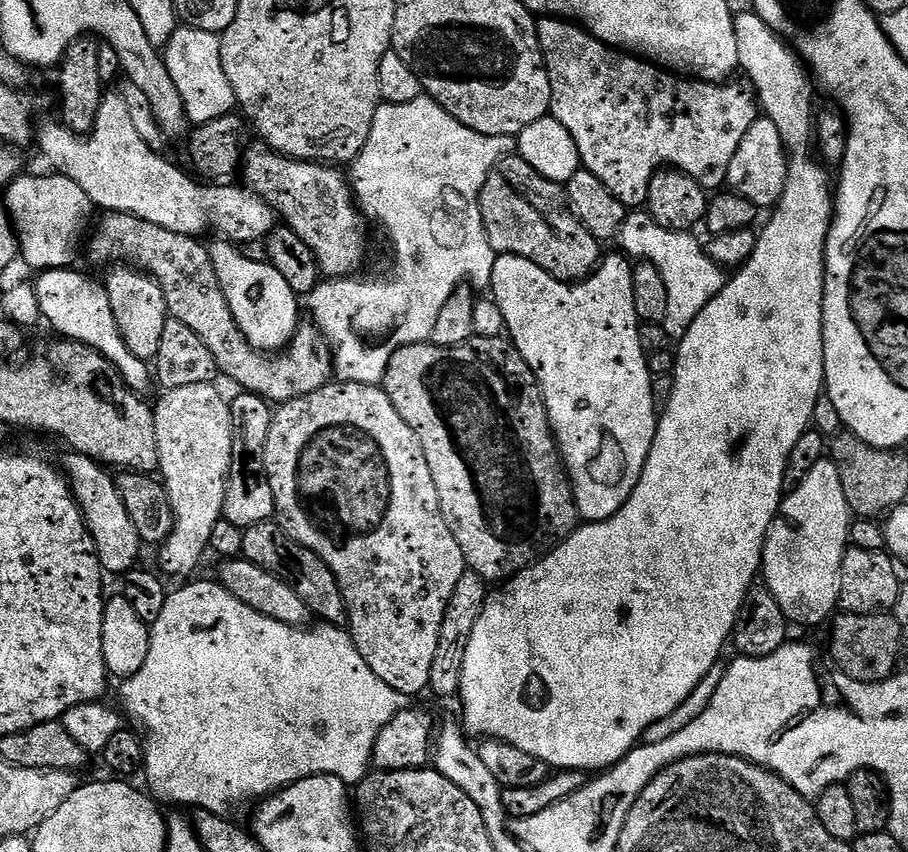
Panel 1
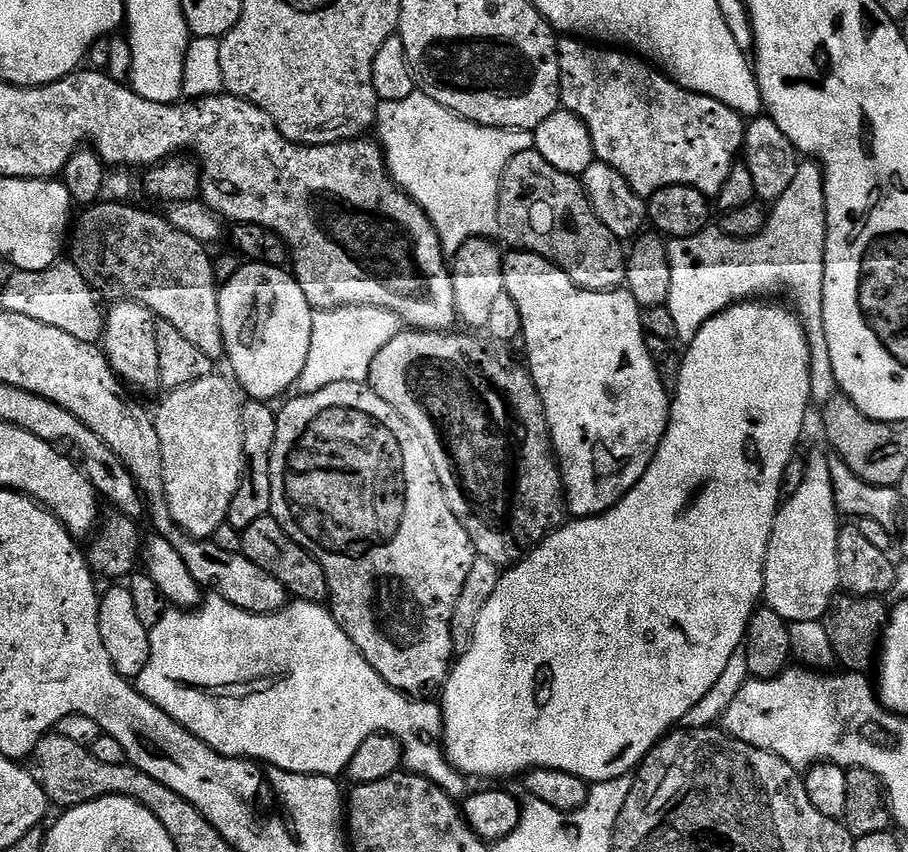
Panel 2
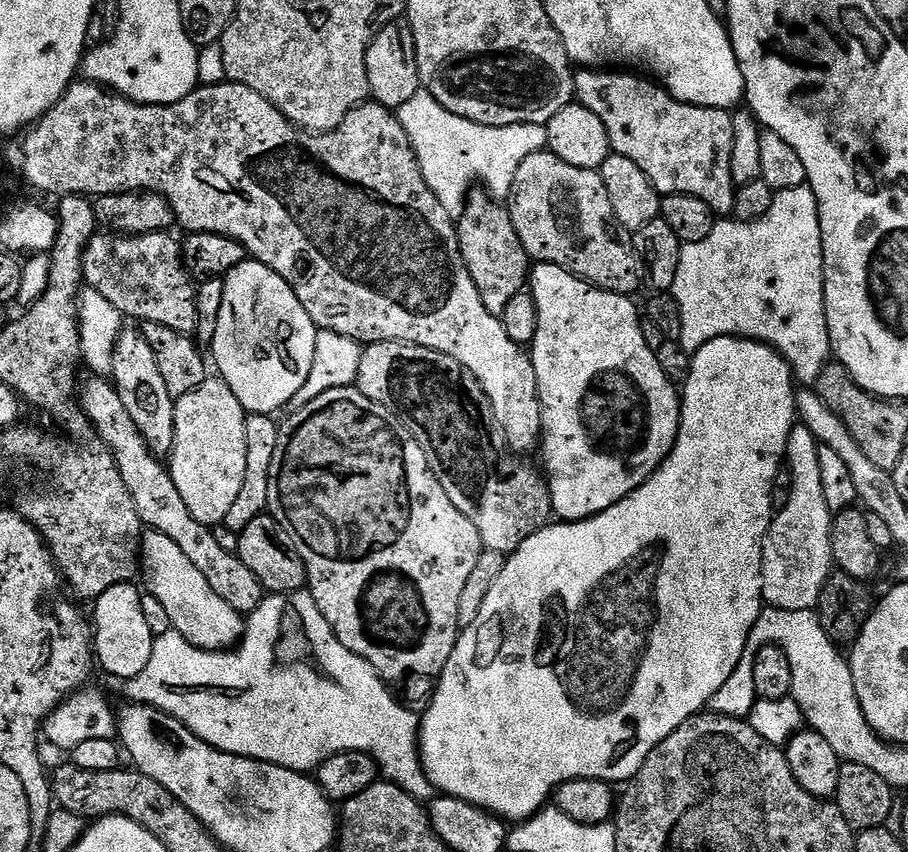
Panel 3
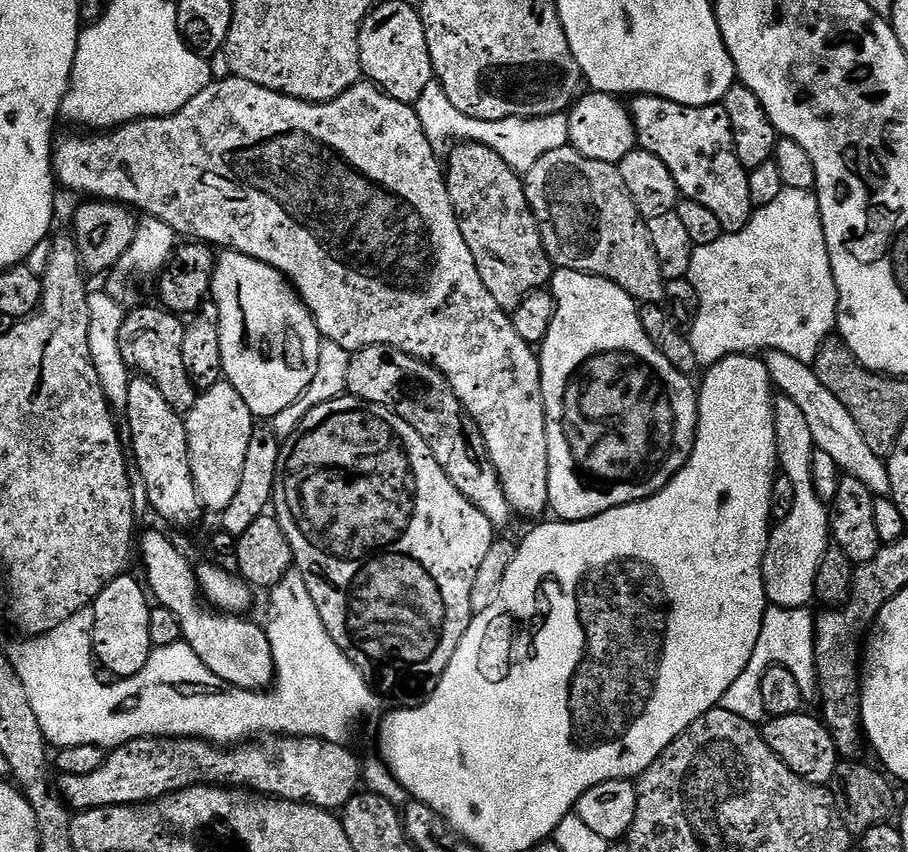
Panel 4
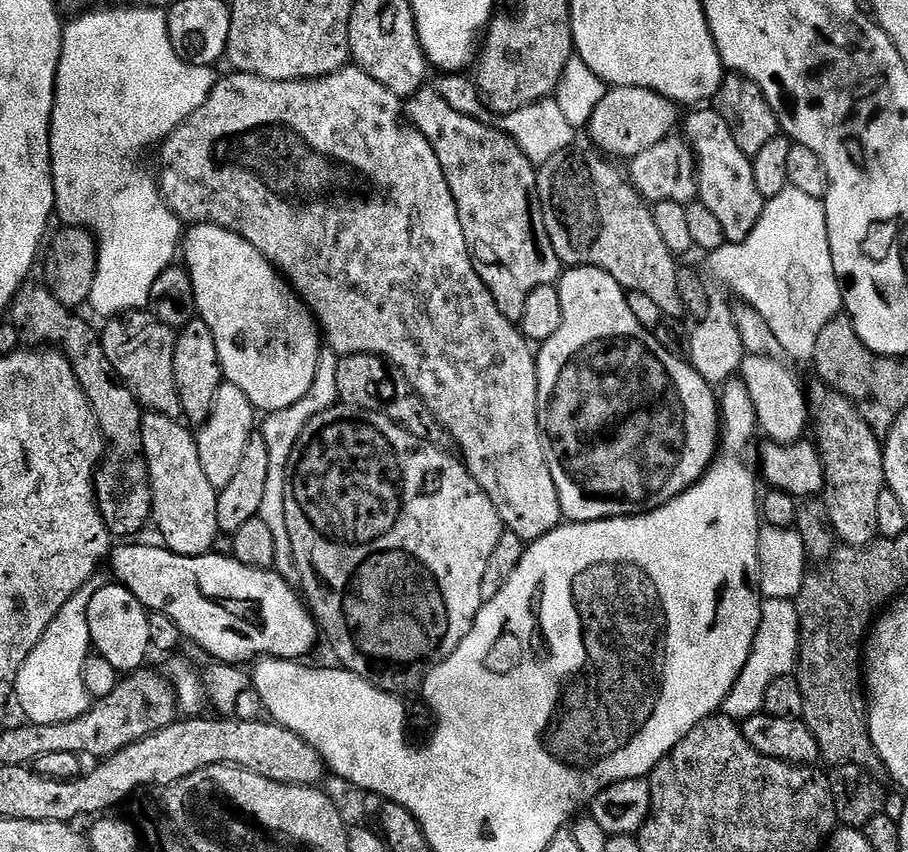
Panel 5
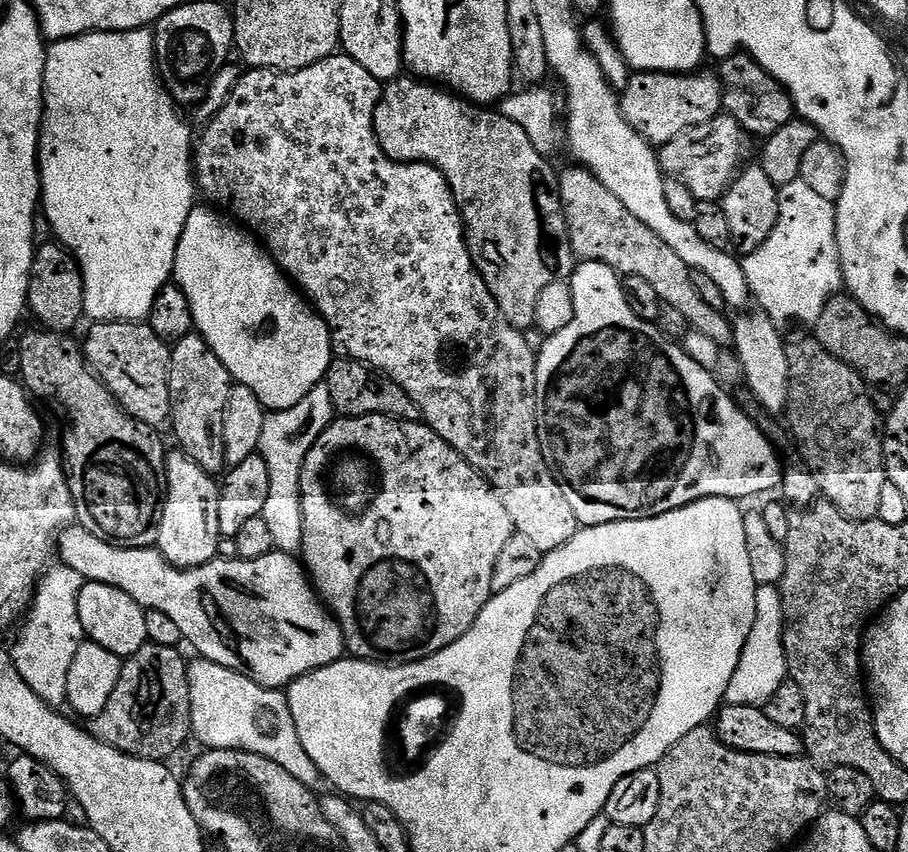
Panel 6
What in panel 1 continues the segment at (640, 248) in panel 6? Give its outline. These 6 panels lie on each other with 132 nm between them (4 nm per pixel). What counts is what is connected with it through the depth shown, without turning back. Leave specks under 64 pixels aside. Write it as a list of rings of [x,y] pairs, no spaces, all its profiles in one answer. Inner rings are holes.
[[[509,154],[500,163],[495,164],[480,191],[480,209],[486,238],[490,238],[490,246],[499,255],[526,258],[534,262],[534,266],[546,270],[546,274],[550,274],[556,280],[565,282],[587,280],[600,267],[601,241],[596,240],[594,234],[590,234],[590,230],[586,230],[586,226],[582,226],[582,222],[572,215],[561,185],[548,184],[544,196],[535,196],[532,192],[520,192],[523,188],[541,187],[541,184],[537,172],[529,168],[528,163],[518,154]]]

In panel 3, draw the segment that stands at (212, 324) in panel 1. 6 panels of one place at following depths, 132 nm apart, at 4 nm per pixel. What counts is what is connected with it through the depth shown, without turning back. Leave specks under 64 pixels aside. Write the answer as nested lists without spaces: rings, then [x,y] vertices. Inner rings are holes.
[[[167,231],[151,232],[141,236],[122,236],[119,234],[97,234],[86,246],[82,258],[84,284],[93,288],[106,298],[129,321],[140,320],[144,324],[170,326],[178,334],[192,336],[198,326],[198,302],[196,301],[197,285],[194,277],[184,265],[184,249],[179,239],[168,236]]]

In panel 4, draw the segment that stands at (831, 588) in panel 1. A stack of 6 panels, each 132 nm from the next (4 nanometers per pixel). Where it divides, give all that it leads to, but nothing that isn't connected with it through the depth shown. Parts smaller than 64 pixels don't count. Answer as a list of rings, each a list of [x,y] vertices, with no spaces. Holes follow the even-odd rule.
[[[777,395],[775,401],[776,462],[782,475],[794,482],[794,506],[788,517],[771,529],[768,548],[764,551],[762,578],[769,605],[808,608],[816,600],[818,566],[830,546],[830,512],[812,485],[812,459],[817,451],[806,417],[790,398]]]

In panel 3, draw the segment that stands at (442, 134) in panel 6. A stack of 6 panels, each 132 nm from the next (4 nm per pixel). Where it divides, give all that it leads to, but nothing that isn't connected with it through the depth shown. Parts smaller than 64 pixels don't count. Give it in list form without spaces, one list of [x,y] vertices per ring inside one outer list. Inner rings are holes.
[[[469,191],[464,209],[458,213],[456,233],[466,270],[470,270],[470,278],[474,278],[478,294],[482,294],[482,303],[492,316],[499,317],[514,294],[525,291],[530,280],[530,258],[518,238],[518,230],[514,230],[507,207],[487,191],[476,191]]]

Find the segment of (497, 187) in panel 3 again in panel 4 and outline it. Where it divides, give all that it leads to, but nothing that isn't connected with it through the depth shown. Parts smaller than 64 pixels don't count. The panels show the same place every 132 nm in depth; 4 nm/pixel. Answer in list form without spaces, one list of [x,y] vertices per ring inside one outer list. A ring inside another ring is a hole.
[[[433,82],[422,90],[422,98],[414,105],[418,118],[422,122],[422,130],[426,130],[426,138],[437,146],[443,146],[447,140],[451,142],[471,142],[490,146],[498,154],[502,154],[505,162],[515,172],[526,174],[538,162],[538,158],[550,154],[550,150],[562,150],[569,147],[570,126],[565,113],[535,116],[534,118],[506,118],[505,120],[479,120],[462,114],[457,110],[450,98],[446,98],[446,90],[441,84]]]

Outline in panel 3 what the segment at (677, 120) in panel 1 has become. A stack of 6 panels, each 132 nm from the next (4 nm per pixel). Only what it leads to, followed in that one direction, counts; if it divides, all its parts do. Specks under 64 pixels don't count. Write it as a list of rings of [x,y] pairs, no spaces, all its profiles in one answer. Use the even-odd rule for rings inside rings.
[[[580,70],[575,73],[575,78],[575,99],[583,108],[602,118],[602,126],[606,126],[606,134],[612,143],[612,152],[622,158],[630,158],[630,162],[634,162],[634,166],[638,166],[638,170],[650,178],[661,197],[686,194],[702,198],[702,202],[706,202],[717,217],[732,216],[738,186],[730,174],[730,154],[734,146],[731,111],[703,108],[676,100],[667,88],[628,70]]]

